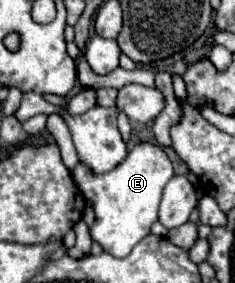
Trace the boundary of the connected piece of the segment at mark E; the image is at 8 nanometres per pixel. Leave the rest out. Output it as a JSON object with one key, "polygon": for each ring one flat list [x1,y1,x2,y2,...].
{"polygon":[[154,143,136,145,128,153,128,157,116,169,112,169,110,173,100,173,98,175,88,165,78,161,78,165,72,171,72,177,74,177,76,185,78,185,78,189,82,191,82,195,94,205,94,211,96,211,96,219,94,219,94,223,90,227,92,241,100,243,102,249,106,253,114,255,114,257,126,257,134,249,134,245,150,233,152,223,158,219,158,205,160,205,160,199,162,199,162,191,164,191,166,183,172,179,172,175,174,175,172,161,164,153,164,149,154,145]]}

